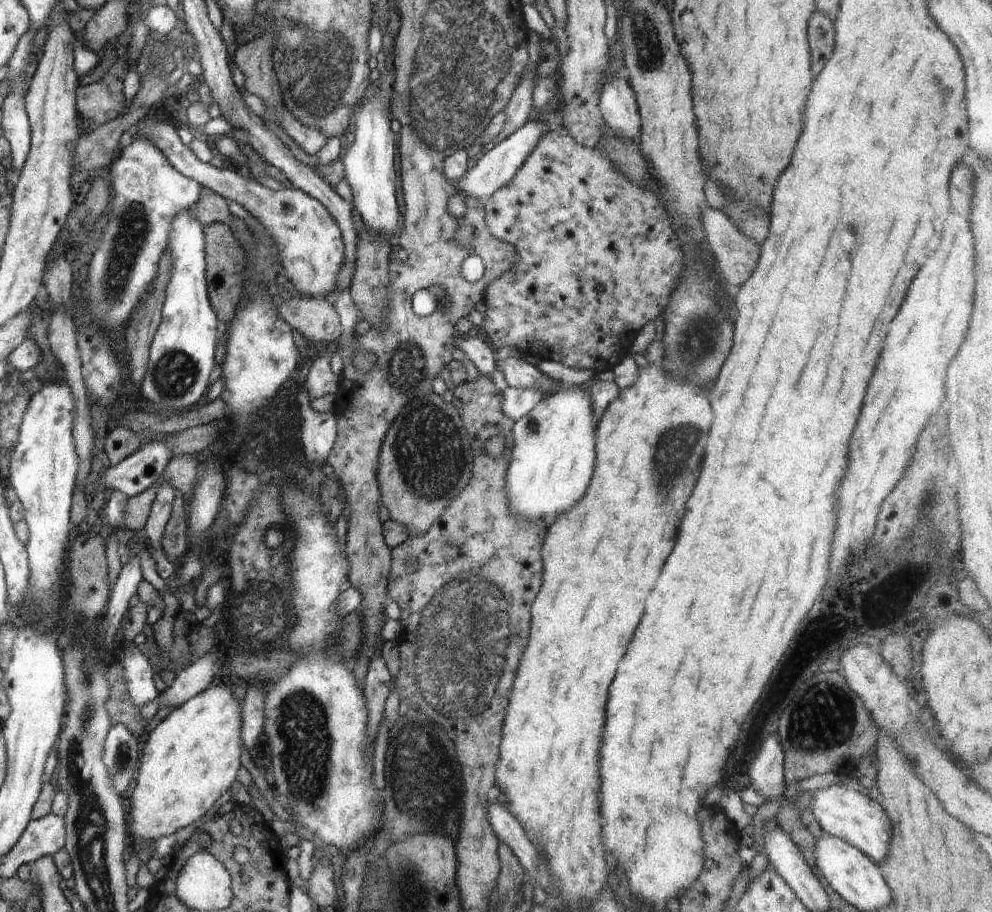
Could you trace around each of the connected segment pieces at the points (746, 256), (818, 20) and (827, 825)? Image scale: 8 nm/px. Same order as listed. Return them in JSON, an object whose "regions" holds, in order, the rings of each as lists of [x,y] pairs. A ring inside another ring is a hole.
{"regions":[[[[704,206],[704,210],[702,210],[700,224],[702,224],[704,232],[706,232],[706,248],[714,256],[716,271],[720,278],[726,284],[732,284],[732,286],[744,284],[750,278],[750,274],[754,272],[754,268],[756,268],[761,244],[758,244],[756,240],[752,240],[750,236],[740,234],[725,212],[708,206]]],[[[816,11],[810,18],[807,34],[812,58],[811,74],[816,79],[832,58],[835,46],[834,22]]],[[[834,784],[828,788],[814,790],[810,799],[812,814],[823,833],[830,834],[858,848],[876,865],[886,860],[890,838],[892,838],[892,826],[890,826],[886,812],[882,812],[879,800],[871,800],[869,796],[864,796],[858,791]]]]}

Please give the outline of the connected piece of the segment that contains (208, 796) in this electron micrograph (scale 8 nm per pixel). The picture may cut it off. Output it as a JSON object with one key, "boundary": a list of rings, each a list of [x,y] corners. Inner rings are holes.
{"boundary":[[[219,684],[206,688],[201,694],[176,707],[170,716],[164,718],[150,732],[136,779],[133,781],[132,792],[128,794],[132,802],[128,816],[128,830],[132,830],[132,838],[139,846],[154,843],[162,836],[178,833],[192,822],[196,822],[232,787],[241,766],[242,726],[240,703],[226,684]]]}

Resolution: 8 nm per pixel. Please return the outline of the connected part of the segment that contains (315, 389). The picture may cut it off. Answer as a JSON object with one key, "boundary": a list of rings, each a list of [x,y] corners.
{"boundary":[[[331,354],[318,357],[309,373],[302,377],[307,385],[310,401],[338,391],[339,378],[332,373],[330,357]]]}

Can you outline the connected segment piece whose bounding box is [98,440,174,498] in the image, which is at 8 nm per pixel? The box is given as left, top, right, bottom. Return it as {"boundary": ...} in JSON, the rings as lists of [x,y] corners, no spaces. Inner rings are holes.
{"boundary":[[[164,440],[142,444],[123,462],[108,468],[98,478],[98,488],[120,490],[128,498],[140,495],[168,469],[174,452]]]}

